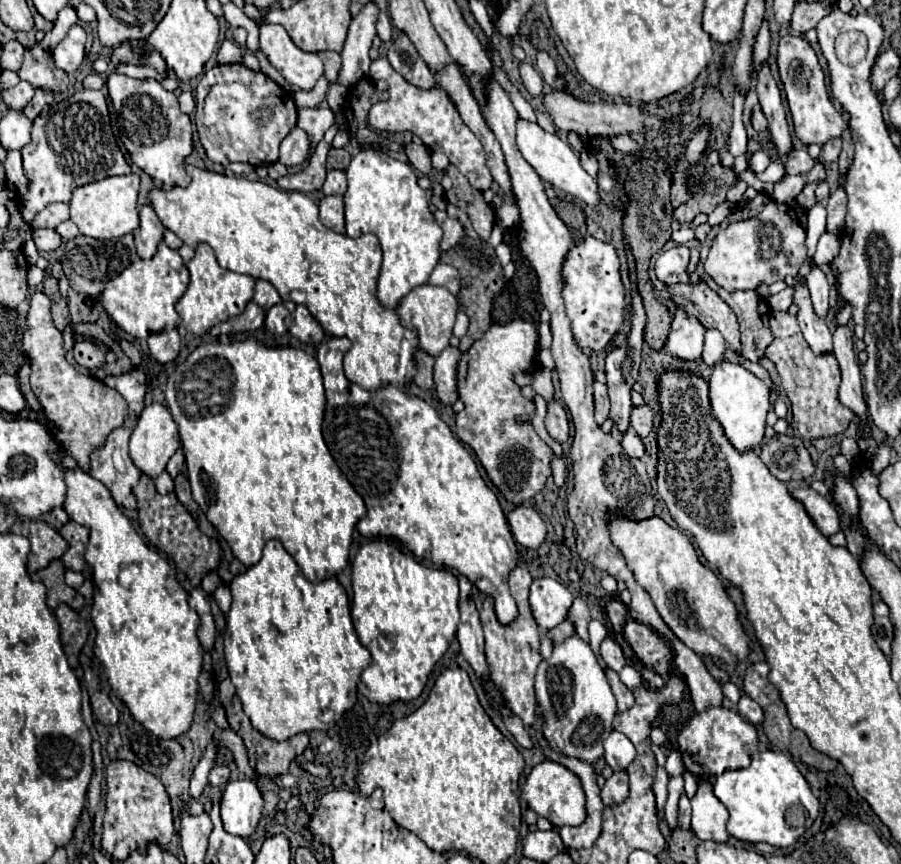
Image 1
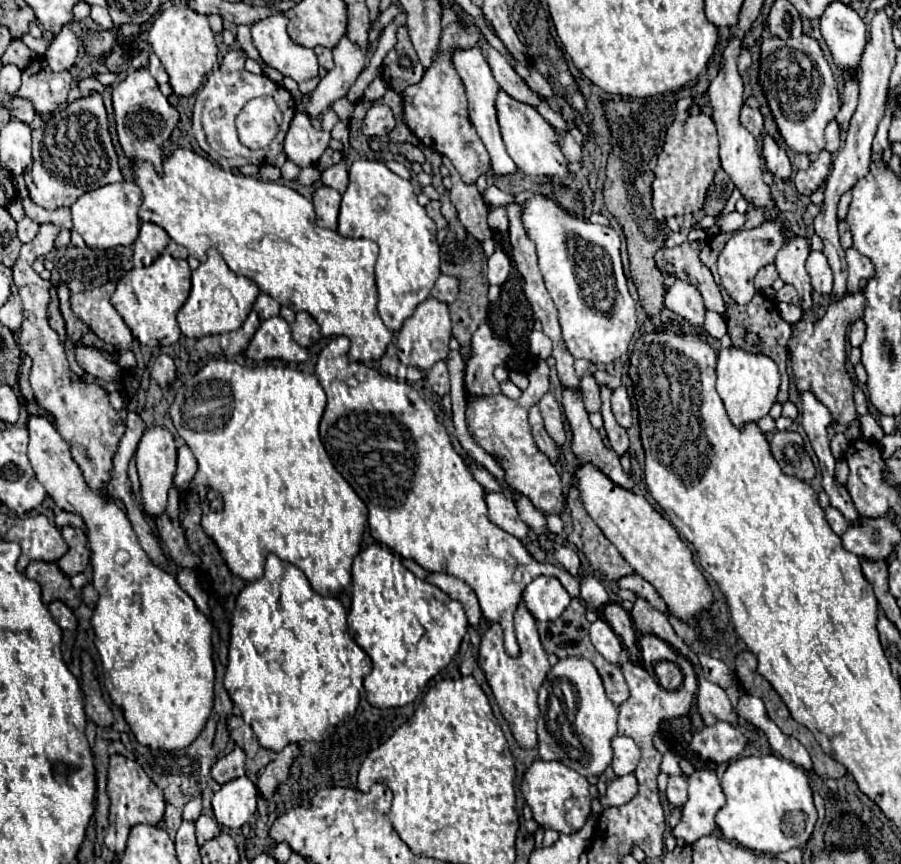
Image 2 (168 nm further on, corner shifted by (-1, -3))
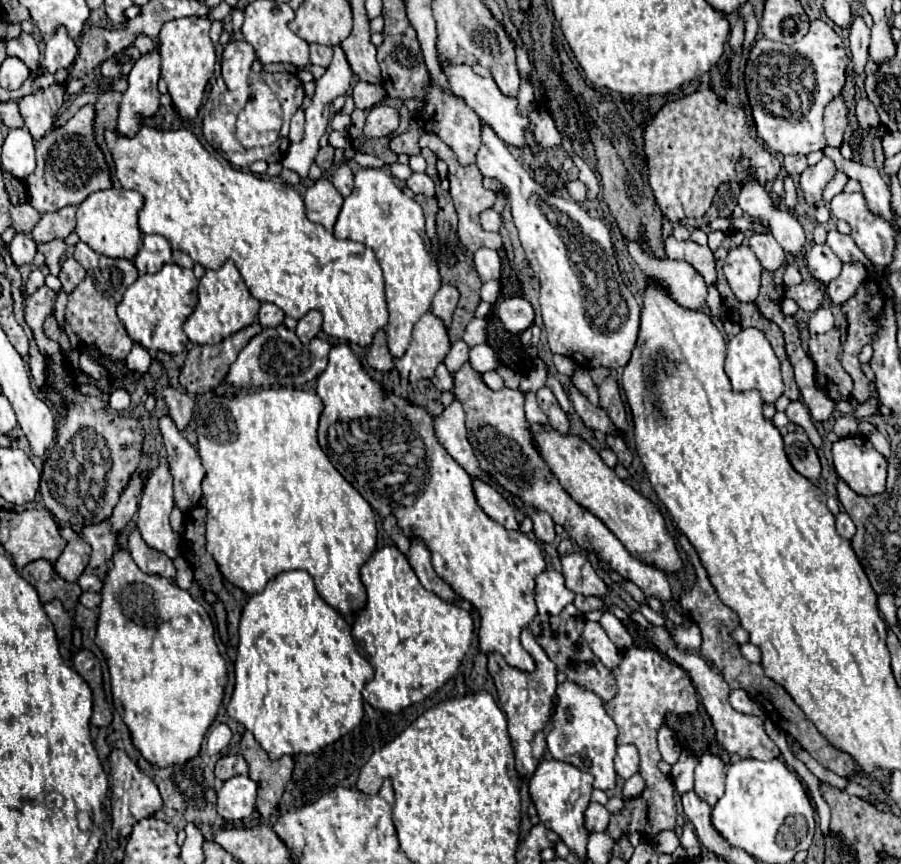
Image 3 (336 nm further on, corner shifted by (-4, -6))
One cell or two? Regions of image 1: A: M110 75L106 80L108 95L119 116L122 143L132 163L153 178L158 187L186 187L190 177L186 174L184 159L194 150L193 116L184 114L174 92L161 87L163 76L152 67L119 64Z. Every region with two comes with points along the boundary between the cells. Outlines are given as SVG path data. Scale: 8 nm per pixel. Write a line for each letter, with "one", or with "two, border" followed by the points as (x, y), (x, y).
A: two, border (114, 72), (124, 73), (138, 79), (150, 76), (159, 82)

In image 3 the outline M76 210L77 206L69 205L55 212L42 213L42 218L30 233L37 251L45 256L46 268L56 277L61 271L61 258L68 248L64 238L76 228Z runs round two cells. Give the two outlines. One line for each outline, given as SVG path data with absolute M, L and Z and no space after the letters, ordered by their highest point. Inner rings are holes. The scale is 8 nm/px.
M69 205L55 212L42 213L42 218L30 233L35 243L67 238L76 228L76 210L77 206Z
M55 239L42 244L36 243L37 251L45 256L45 265L50 273L58 277L61 271L60 261L68 248L64 239Z

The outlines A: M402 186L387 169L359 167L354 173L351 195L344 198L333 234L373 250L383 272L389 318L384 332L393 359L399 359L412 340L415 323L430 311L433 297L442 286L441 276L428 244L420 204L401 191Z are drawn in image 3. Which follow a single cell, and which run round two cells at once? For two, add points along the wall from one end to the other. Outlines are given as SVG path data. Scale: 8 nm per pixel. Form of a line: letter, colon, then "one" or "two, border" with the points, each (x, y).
A: one

